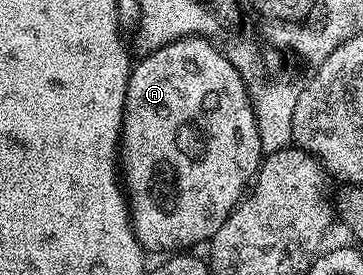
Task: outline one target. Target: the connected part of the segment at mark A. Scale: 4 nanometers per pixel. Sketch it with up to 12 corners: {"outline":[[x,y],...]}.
{"outline":[[188,35],[132,64],[137,244],[208,244],[263,152],[239,69]]}

